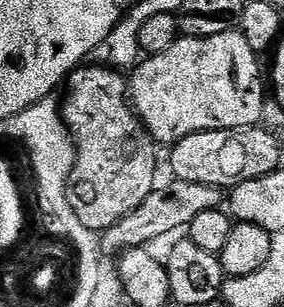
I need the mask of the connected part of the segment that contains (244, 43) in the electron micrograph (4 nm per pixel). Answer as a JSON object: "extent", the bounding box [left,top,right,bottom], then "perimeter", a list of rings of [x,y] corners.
{"extent":[128,31,268,146],"perimeter":[[[241,31],[225,32],[224,34],[212,34],[211,36],[188,36],[179,38],[168,50],[164,50],[155,56],[146,56],[133,69],[132,75],[128,80],[128,99],[138,114],[142,125],[146,127],[151,139],[159,145],[173,146],[179,140],[188,138],[188,134],[196,134],[197,132],[217,132],[219,128],[252,128],[261,125],[262,107],[268,98],[268,92],[262,89],[262,68],[258,65],[260,60],[259,53],[252,50],[252,46]]]}

